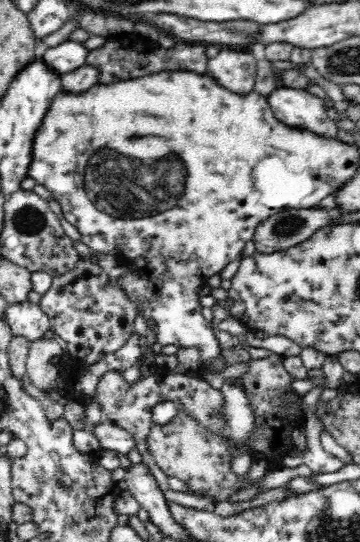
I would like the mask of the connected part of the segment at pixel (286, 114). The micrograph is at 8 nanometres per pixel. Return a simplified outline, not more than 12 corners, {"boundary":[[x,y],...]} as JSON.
{"boundary":[[278,86],[268,95],[278,121],[338,139],[322,98]]}

